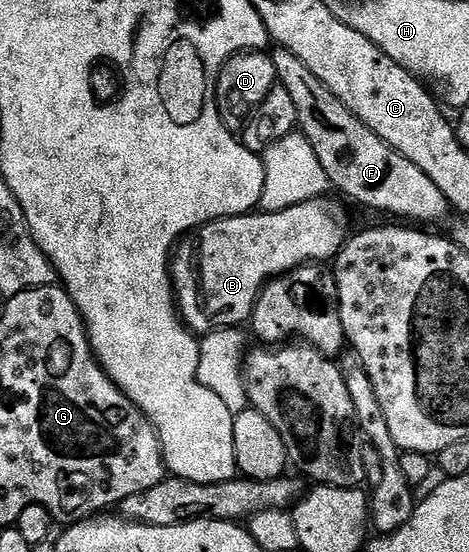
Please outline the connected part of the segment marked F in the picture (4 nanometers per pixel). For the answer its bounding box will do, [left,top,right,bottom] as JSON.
[271,47,451,226]

